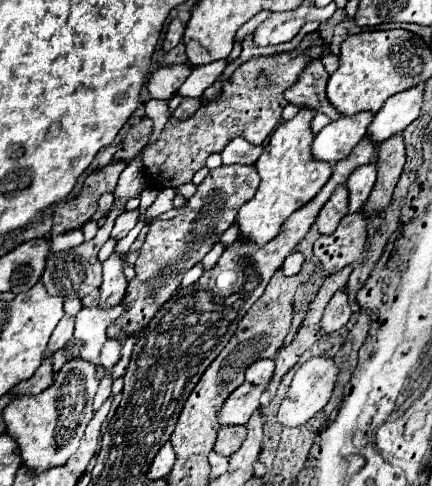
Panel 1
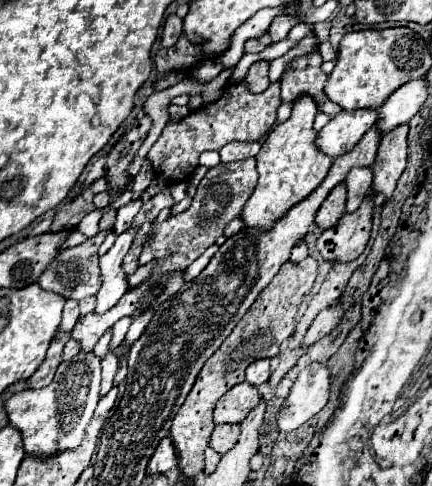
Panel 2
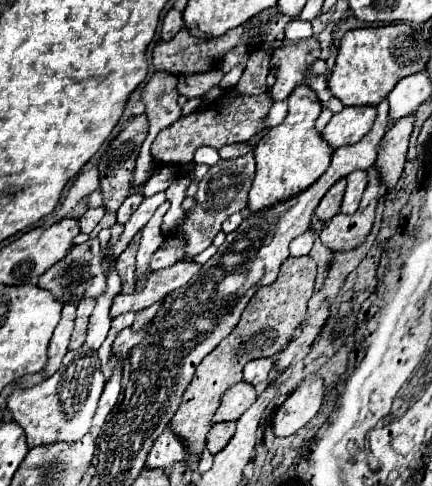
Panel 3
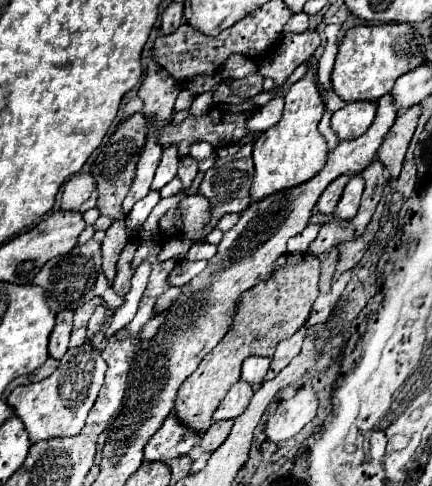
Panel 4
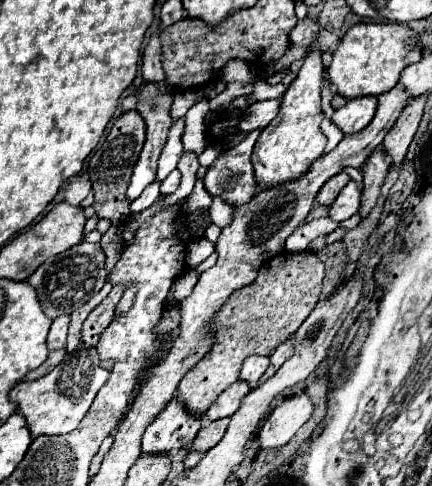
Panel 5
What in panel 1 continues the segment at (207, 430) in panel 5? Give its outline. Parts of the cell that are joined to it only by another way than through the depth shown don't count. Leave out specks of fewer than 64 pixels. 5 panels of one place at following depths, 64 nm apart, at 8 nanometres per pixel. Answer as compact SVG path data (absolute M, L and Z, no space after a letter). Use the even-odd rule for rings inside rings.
M226 426L220 430L220 436L216 440L216 452L222 456L232 456L246 438L246 426Z

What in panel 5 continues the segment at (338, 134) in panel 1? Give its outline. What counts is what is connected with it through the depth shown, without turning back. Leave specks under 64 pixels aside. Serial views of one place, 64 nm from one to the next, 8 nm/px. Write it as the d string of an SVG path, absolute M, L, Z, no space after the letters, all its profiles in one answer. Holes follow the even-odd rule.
M364 96L356 100L348 100L340 110L334 112L332 124L336 124L344 134L354 134L364 130L376 112L376 98Z

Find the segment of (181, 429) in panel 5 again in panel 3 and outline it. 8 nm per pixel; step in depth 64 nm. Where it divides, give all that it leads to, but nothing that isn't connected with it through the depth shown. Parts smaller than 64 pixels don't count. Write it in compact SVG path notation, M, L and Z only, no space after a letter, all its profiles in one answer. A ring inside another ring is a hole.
M170 430L164 432L164 436L160 436L156 440L156 446L152 446L152 452L148 454L146 460L146 468L170 468L176 462L186 460L188 452L184 448L184 444L178 440L178 436L174 436Z

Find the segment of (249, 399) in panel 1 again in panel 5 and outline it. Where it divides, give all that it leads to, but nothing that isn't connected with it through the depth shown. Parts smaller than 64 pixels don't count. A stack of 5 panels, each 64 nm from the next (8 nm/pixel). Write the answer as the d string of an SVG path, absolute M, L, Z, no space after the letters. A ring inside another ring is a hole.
M236 380L228 390L224 390L220 394L216 404L212 404L206 418L208 420L220 420L220 418L232 416L240 408L240 402L248 392L250 392L250 386L246 382L242 382L242 380Z

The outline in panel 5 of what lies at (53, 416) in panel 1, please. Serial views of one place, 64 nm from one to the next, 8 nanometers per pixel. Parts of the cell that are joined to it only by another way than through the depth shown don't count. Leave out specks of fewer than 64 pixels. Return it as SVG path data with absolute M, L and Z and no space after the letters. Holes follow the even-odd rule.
M82 348L68 360L58 364L48 376L34 382L20 382L9 392L9 400L18 406L18 414L26 418L32 438L68 434L78 428L80 420L94 402L98 390L108 380L108 370L100 366L98 352L94 348Z

